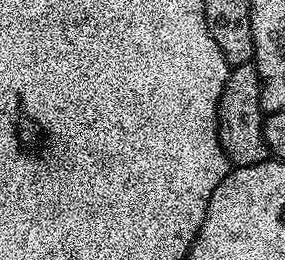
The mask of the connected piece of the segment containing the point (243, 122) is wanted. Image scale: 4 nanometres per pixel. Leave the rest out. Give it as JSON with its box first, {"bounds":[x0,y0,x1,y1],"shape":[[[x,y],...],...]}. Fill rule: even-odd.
{"bounds":[219,62,269,166],"shape":[[[254,62],[234,66],[225,79],[225,91],[221,91],[219,100],[219,138],[228,162],[232,166],[252,165],[268,160],[269,150],[263,134],[263,118],[261,107],[261,91],[263,84],[259,82],[259,72]]]}

